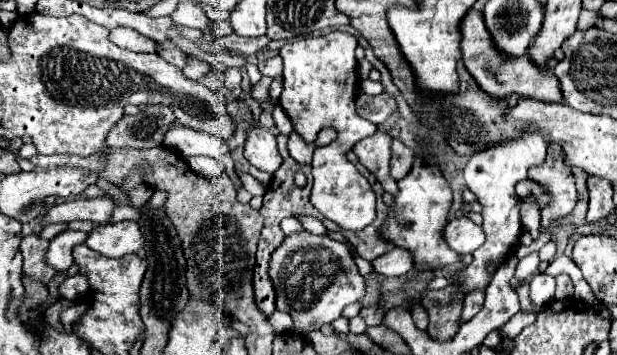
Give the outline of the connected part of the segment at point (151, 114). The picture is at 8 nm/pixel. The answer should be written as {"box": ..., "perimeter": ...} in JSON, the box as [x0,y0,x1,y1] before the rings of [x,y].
{"box":[107,105,175,149],"perimeter":[[[145,105],[139,115],[123,117],[107,135],[109,147],[151,149],[161,147],[165,133],[175,123],[175,113],[167,105]]]}

